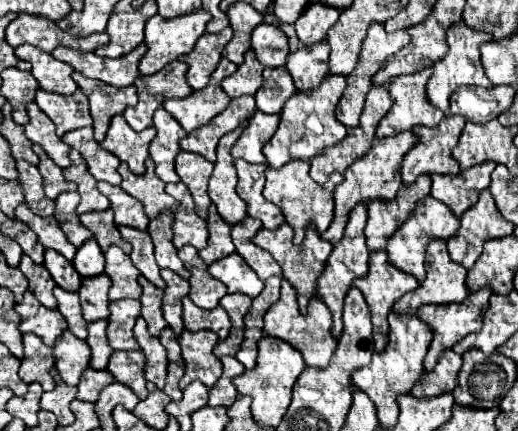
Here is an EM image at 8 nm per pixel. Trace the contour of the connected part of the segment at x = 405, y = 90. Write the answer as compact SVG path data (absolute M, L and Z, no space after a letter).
M429 67L417 73L407 73L405 77L393 77L393 81L389 81L389 93L395 103L377 127L379 139L413 129L413 125L435 127L443 119L445 113L441 113L441 109L433 109L425 93L431 71L433 69Z

